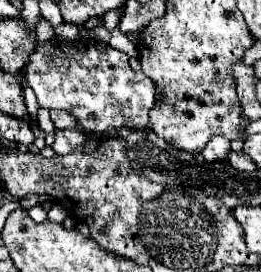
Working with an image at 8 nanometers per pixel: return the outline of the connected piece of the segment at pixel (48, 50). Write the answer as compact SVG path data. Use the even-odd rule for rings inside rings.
M55 38L44 43L39 43L30 55L28 68L28 84L36 92L38 104L44 108L62 108L68 110L72 116L78 118L78 124L86 132L104 134L108 128L138 128L144 130L148 126L148 112L154 106L154 82L142 72L134 70L128 62L128 56L120 50L114 50L106 42L84 40L84 42L68 42Z

